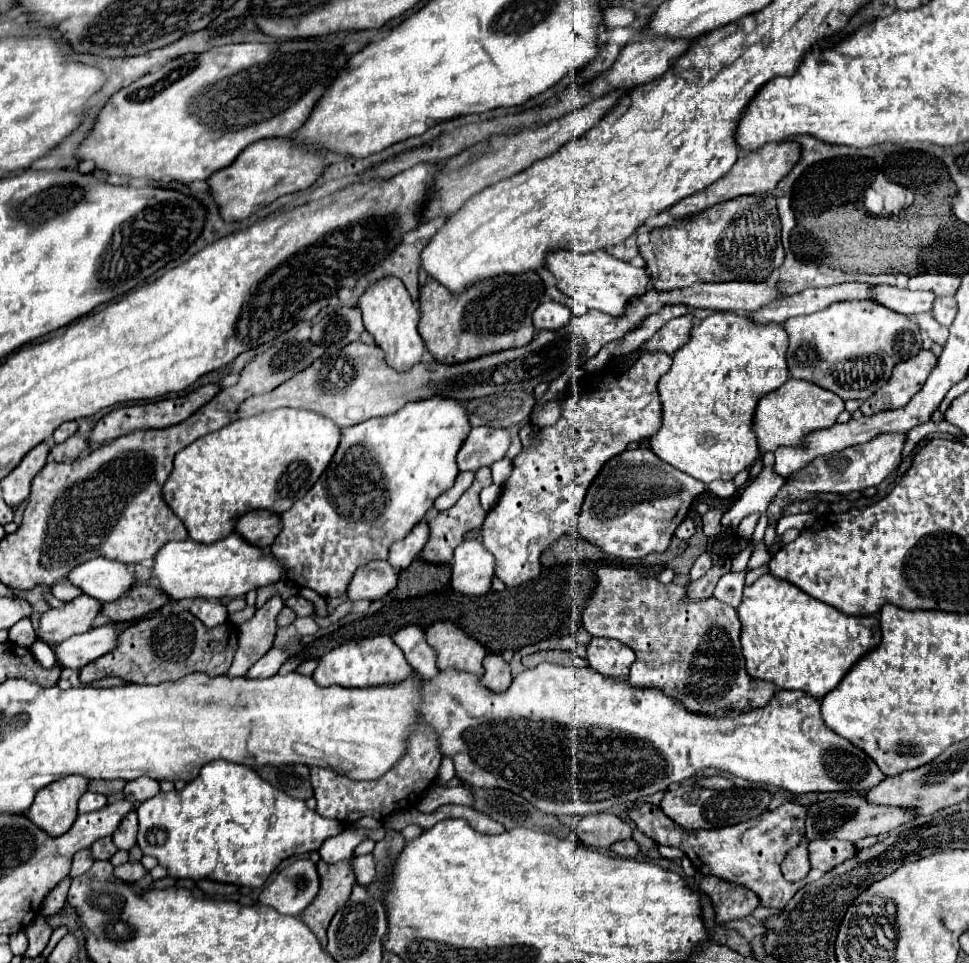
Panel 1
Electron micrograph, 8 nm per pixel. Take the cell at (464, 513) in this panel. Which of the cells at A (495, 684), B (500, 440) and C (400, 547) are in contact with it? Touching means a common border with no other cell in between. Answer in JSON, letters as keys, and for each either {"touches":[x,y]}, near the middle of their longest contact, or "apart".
{"A":"apart","B":{"touches":[481,468]},"C":{"touches":[427,538]}}

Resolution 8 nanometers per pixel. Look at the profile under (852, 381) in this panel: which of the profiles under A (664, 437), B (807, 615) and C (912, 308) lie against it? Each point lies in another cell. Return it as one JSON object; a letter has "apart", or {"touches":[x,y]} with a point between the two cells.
{"A":{"touches":[786,349]},"B":"apart","C":{"touches":[890,308]}}

